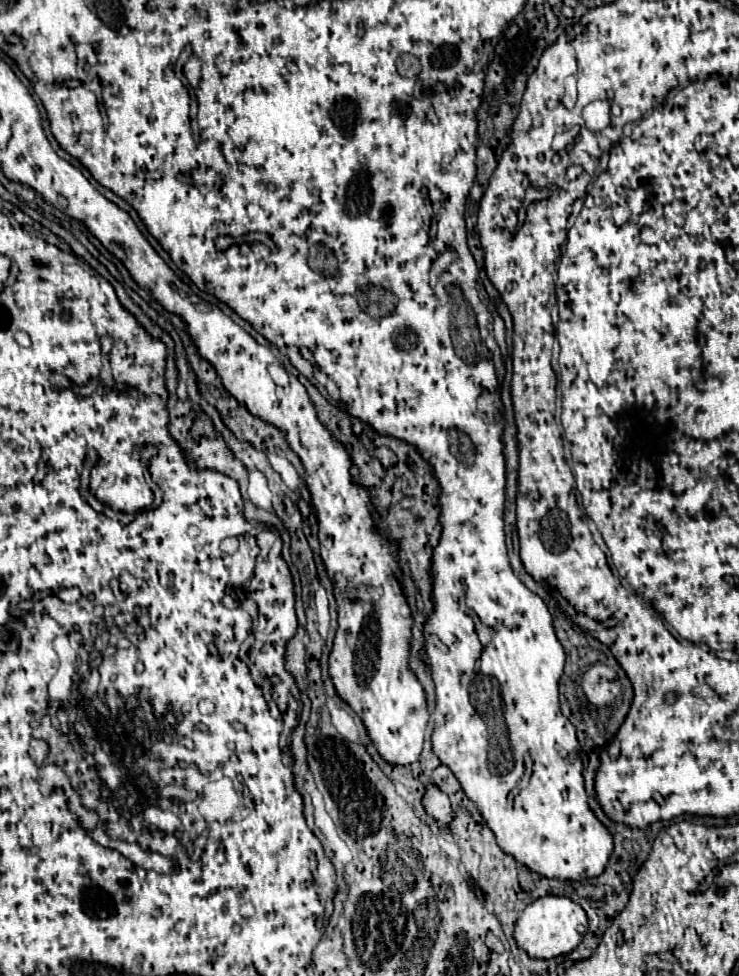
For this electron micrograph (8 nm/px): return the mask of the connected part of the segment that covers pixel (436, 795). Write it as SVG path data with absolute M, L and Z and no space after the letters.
M431 783L425 787L421 803L429 817L433 817L441 827L449 827L449 821L453 821L453 807L449 797L437 785Z

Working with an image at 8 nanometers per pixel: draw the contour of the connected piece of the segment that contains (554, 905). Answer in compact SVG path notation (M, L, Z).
M547 895L527 905L515 923L517 947L523 949L529 957L537 959L553 959L571 953L583 941L585 933L587 933L587 915L581 909L581 905L573 903L569 897L557 897L557 895Z

